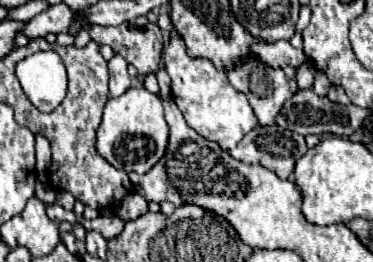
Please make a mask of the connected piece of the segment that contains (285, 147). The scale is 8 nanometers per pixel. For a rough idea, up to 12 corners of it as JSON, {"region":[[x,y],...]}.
{"region":[[255,127],[229,155],[281,179],[307,151],[299,133]]}

